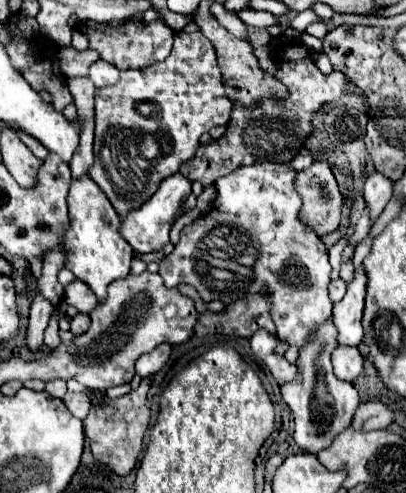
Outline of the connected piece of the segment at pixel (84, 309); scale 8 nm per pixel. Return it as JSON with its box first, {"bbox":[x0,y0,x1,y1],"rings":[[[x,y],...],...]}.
{"bbox":[64,279,98,313],"rings":[[[74,279],[70,285],[64,287],[64,301],[68,305],[74,305],[80,313],[90,313],[98,305],[92,289],[88,289],[88,285],[84,285],[84,281],[80,279]]]}

